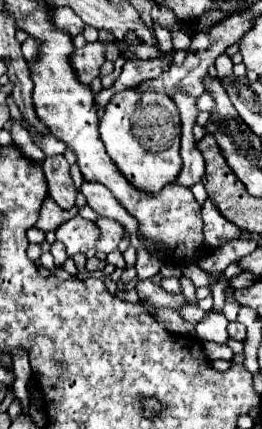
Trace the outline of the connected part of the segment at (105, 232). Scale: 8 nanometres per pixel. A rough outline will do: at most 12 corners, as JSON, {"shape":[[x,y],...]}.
{"shape":[[98,218],[94,224],[100,230],[94,248],[104,254],[118,246],[122,226],[110,218]]}

